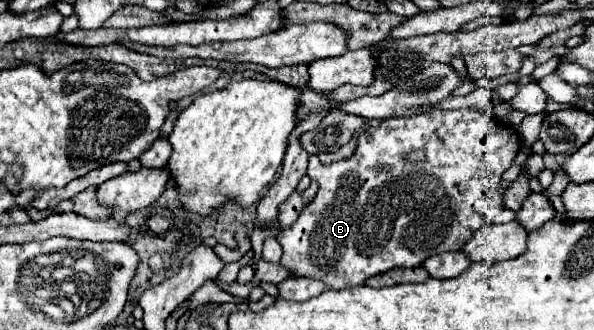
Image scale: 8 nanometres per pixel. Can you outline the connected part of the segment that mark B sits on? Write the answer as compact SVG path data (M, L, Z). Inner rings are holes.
M464 108L464 110L430 110L430 112L424 112L424 114L418 114L418 116L410 116L410 118L388 118L388 120L382 120L382 124L378 128L368 128L358 138L358 148L356 148L356 152L350 158L326 166L326 164L320 164L318 156L310 156L308 176L312 180L320 182L320 190L314 196L314 200L300 212L298 220L288 230L284 230L278 236L278 242L284 246L284 254L282 254L280 264L284 268L288 268L294 276L312 276L316 280L322 280L328 288L342 290L342 288L360 286L370 276L382 274L386 270L420 266L430 256L436 256L436 254L442 254L442 252L460 250L462 244L466 244L474 236L474 232L478 228L488 224L490 216L494 216L496 212L502 210L500 204L502 204L502 194L504 192L500 190L500 178L512 166L518 150L520 150L520 136L516 134L516 130L512 130L510 126L504 126L488 110L474 110L474 108ZM412 150L424 150L426 152L426 162L422 162L422 164L404 162L402 154L404 152L412 152Z

